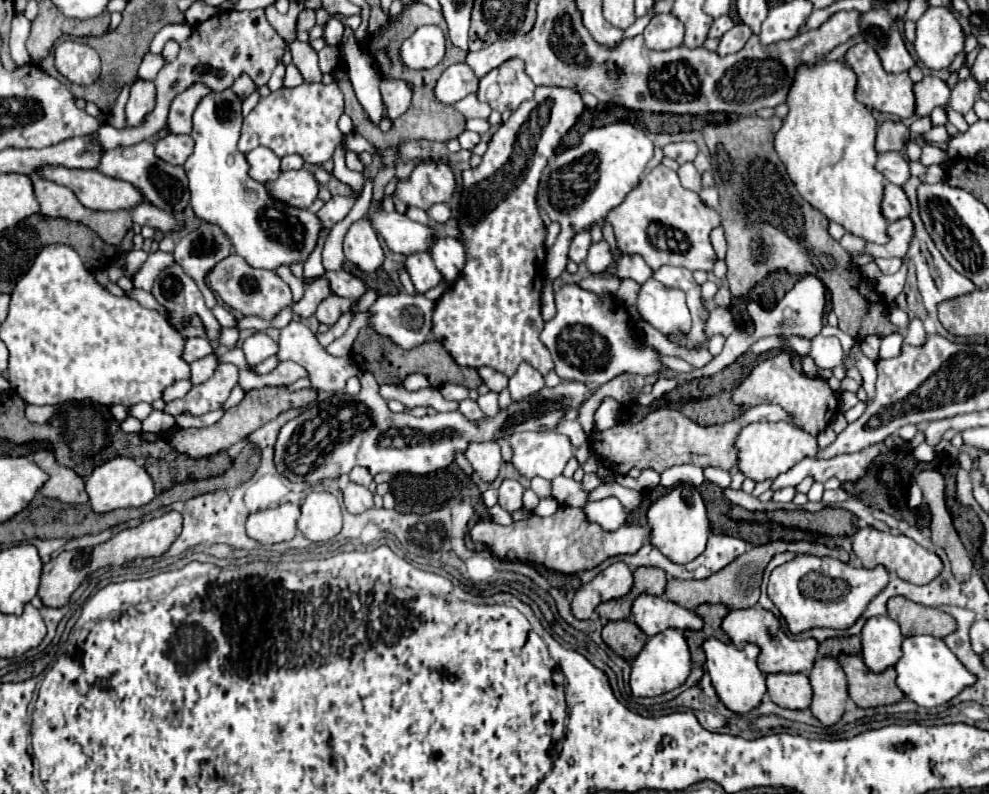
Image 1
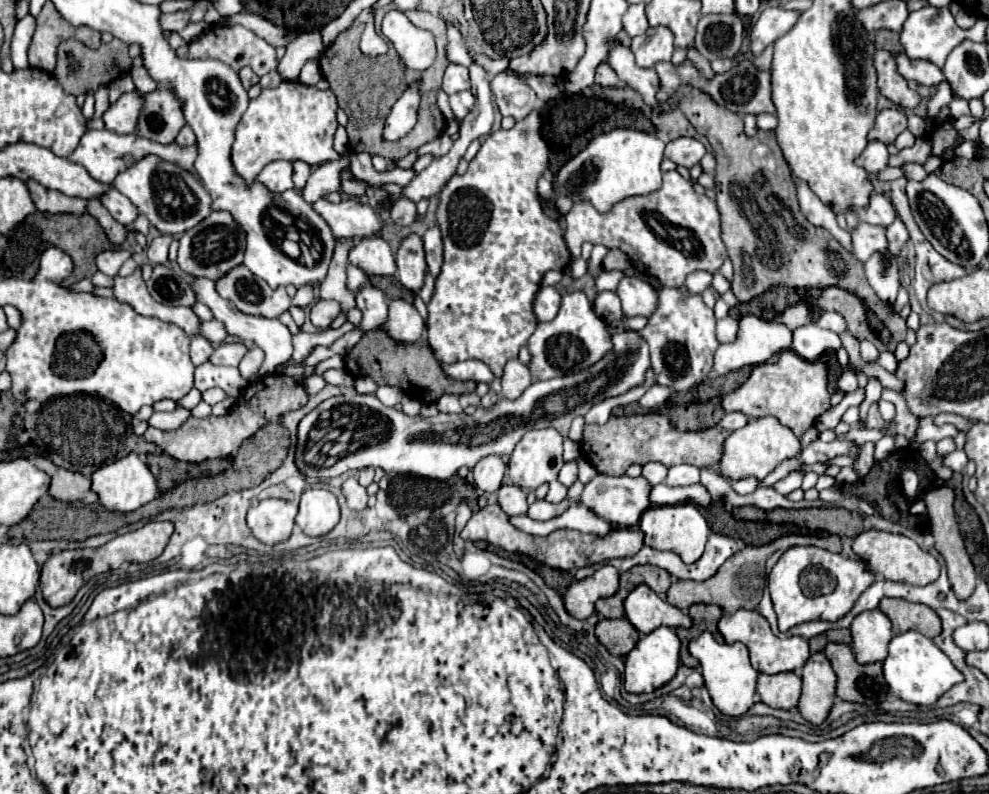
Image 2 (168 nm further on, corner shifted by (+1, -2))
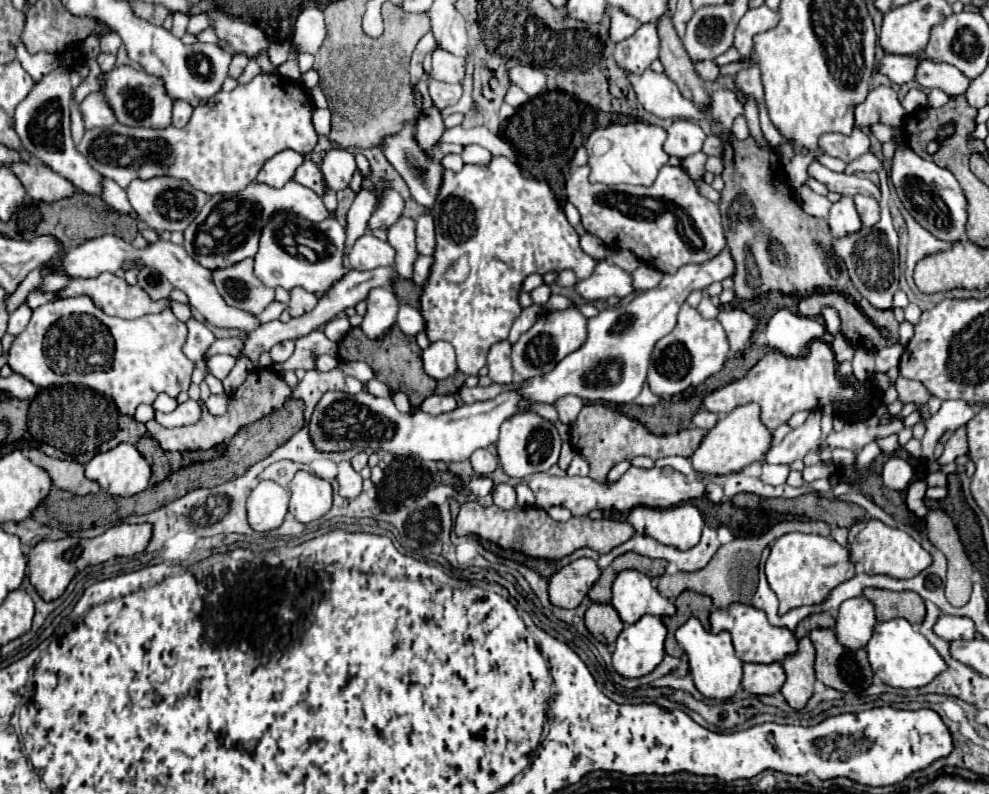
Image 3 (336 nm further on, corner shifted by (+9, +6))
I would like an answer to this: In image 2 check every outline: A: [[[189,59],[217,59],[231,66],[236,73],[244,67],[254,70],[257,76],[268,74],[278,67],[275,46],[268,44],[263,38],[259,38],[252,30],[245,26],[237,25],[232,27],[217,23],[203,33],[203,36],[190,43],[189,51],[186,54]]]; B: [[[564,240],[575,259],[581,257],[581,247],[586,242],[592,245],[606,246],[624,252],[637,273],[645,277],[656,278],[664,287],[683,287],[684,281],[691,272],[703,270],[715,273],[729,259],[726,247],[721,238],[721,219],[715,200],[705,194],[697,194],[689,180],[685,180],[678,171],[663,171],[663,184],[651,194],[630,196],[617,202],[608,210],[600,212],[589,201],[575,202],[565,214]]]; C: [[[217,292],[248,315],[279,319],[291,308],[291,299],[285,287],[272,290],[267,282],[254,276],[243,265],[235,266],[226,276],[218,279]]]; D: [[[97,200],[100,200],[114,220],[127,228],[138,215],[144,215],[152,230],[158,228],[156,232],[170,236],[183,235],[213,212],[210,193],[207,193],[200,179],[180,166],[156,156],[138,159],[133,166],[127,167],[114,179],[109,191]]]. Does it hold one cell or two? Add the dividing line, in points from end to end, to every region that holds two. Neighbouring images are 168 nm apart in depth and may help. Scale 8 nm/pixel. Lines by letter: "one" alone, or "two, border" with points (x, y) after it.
A: one
B: one
C: one
D: two, border (112, 187), (123, 193), (139, 214)

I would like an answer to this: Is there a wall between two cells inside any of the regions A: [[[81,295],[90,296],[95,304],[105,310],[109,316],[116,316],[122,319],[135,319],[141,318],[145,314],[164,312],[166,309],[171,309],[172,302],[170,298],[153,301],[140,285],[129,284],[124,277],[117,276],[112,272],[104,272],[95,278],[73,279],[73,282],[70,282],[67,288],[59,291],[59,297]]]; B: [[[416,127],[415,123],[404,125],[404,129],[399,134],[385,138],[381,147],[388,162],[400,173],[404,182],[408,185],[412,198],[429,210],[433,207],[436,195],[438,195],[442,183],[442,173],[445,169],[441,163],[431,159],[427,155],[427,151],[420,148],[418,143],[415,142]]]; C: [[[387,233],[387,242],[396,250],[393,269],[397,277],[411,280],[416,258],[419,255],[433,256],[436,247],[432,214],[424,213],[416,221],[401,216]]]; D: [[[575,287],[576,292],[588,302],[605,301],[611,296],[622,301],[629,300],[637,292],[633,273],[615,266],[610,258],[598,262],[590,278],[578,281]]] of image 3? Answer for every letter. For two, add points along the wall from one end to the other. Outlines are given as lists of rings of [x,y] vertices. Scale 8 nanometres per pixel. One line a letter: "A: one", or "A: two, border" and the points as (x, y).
A: one
B: one
C: two, border (415, 221), (415, 249), (418, 255)
D: one

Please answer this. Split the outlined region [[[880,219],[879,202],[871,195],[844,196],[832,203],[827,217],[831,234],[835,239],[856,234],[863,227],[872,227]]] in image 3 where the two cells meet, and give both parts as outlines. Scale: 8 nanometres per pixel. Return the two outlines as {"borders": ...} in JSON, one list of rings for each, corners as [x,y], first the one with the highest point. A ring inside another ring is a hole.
{"borders":[[[[856,194],[853,196],[853,202],[858,216],[862,220],[863,227],[872,227],[880,219],[879,202],[871,195]]],[[[842,195],[838,202],[832,203],[827,222],[835,239],[856,234],[863,229],[862,220],[858,216],[853,197],[850,196]]]]}

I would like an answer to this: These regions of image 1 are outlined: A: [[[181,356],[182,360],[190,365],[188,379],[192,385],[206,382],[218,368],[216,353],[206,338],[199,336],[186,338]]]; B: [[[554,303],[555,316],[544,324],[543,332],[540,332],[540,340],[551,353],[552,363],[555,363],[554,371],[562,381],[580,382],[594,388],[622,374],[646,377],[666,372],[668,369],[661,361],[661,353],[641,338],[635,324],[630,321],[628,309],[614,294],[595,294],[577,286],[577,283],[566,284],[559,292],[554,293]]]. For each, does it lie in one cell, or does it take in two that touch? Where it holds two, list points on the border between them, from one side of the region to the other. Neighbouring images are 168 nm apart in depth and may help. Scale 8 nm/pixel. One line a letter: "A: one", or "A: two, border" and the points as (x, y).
A: two, border (214, 353), (195, 359), (190, 365)
B: one

